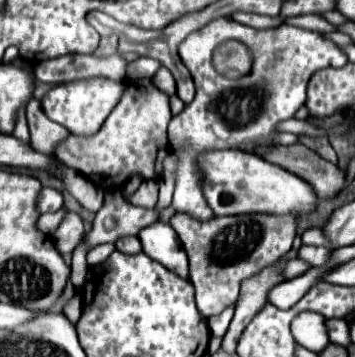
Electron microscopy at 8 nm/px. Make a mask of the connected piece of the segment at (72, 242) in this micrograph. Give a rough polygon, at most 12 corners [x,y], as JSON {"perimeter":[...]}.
{"perimeter":[[68,213],[54,245],[58,253],[72,253],[84,233],[78,213]]}

